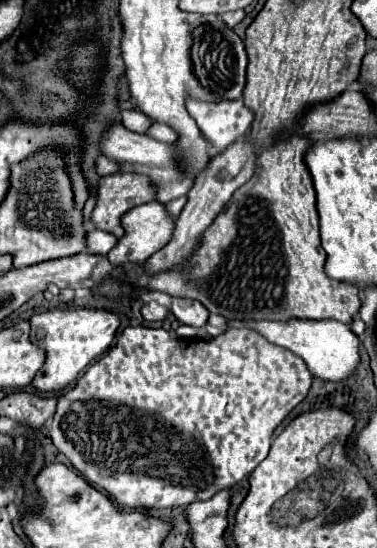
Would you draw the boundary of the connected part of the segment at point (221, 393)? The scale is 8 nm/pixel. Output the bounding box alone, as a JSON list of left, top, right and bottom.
[50,327,312,509]

